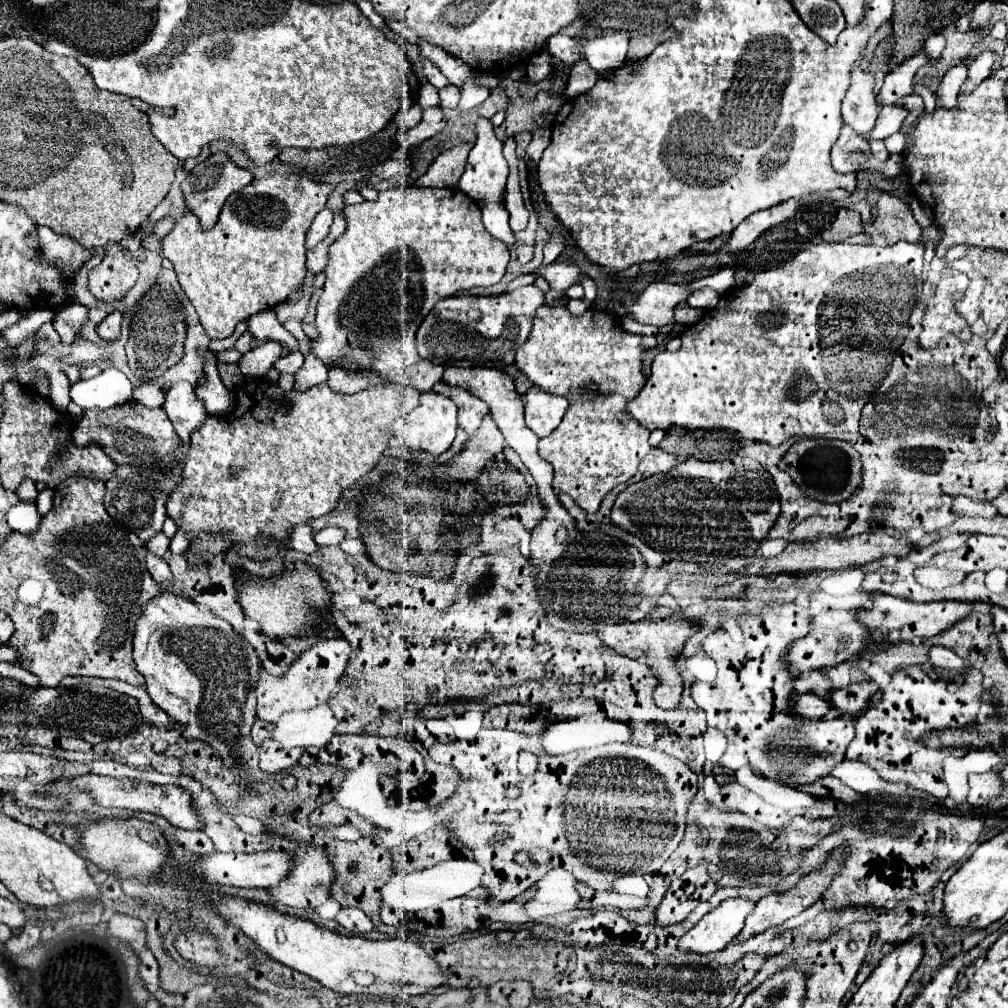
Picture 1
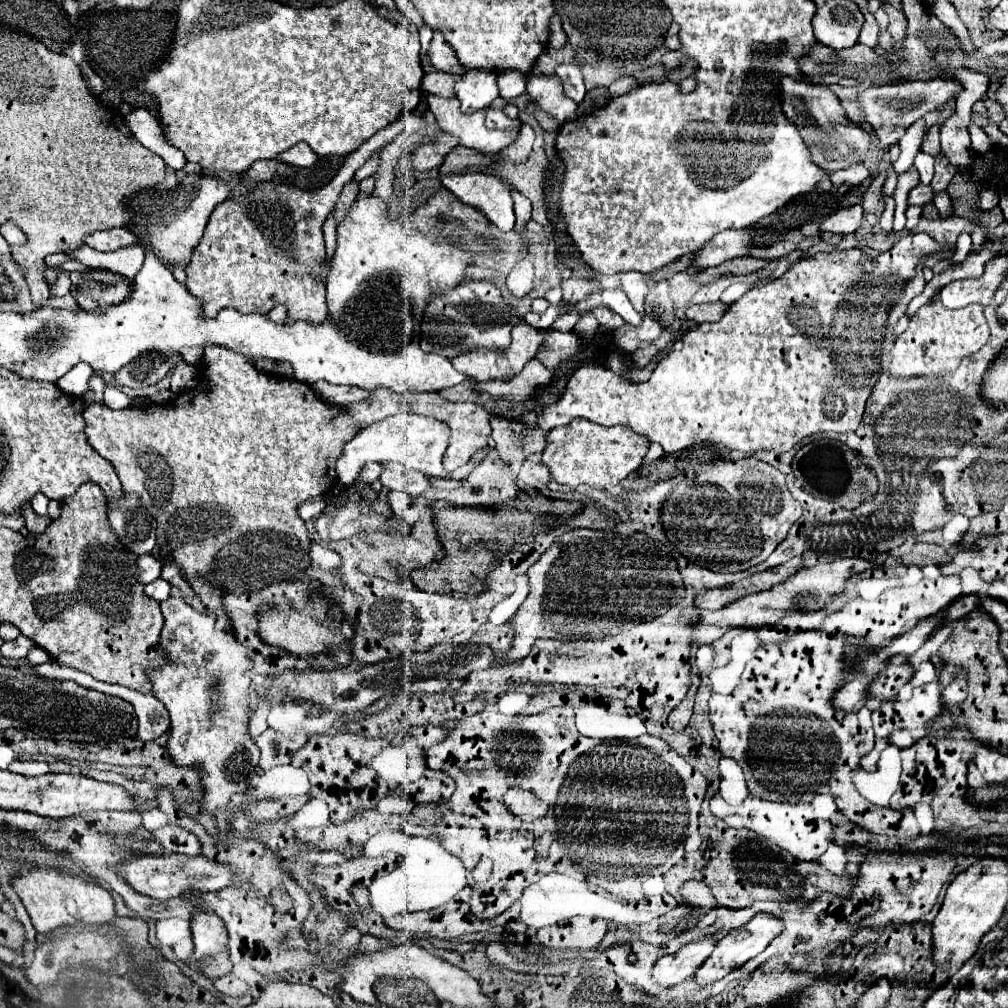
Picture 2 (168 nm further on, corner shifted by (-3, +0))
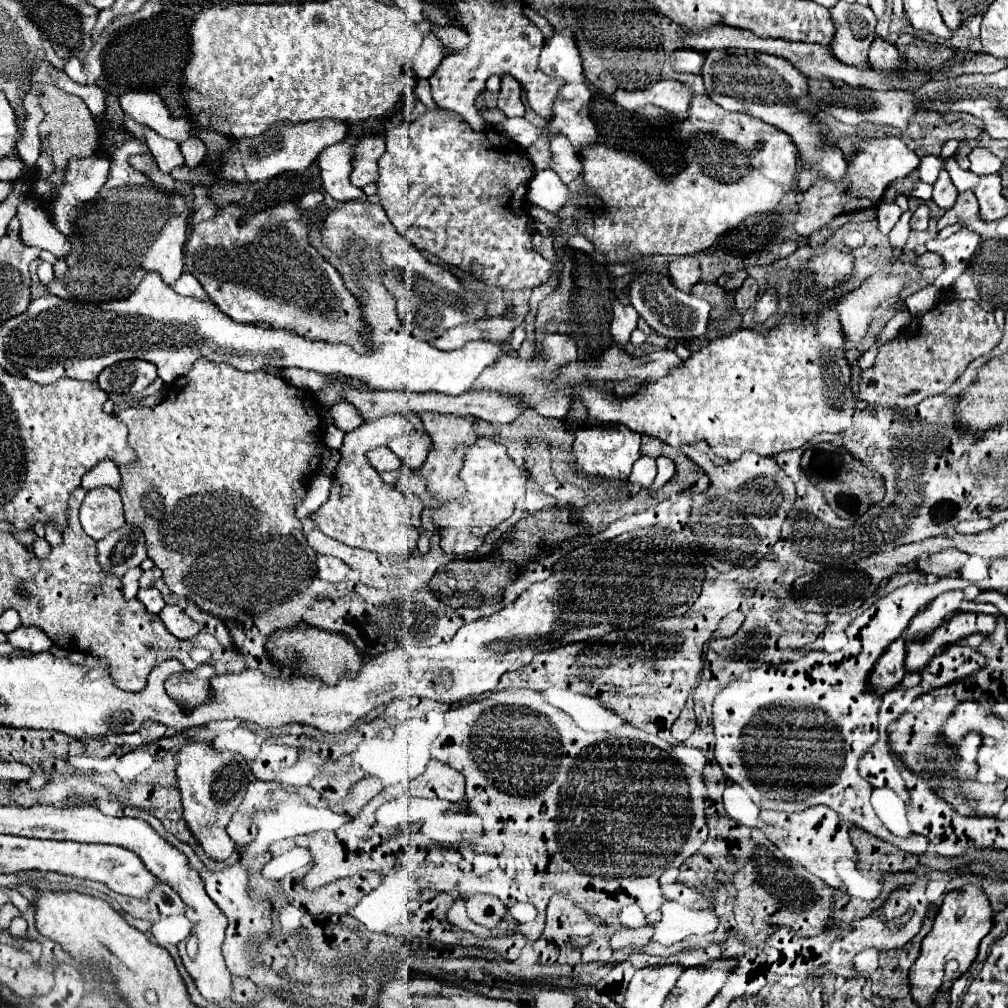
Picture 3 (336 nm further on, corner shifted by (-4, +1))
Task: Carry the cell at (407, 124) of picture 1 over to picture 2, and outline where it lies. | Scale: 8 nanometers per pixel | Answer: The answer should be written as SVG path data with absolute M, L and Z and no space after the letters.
M421 111L395 119L393 123L389 123L387 127L377 131L371 139L367 139L355 153L347 155L339 173L331 179L331 183L327 183L321 189L309 191L309 189L301 189L301 187L281 183L281 181L267 181L267 183L257 185L253 191L247 191L243 197L233 197L233 199L227 199L221 205L217 205L209 217L209 225L207 225L207 231L203 235L201 243L195 247L193 257L191 257L189 265L185 267L185 271L187 271L185 287L191 291L191 295L201 299L205 315L217 315L225 307L233 307L245 315L247 313L269 313L275 305L285 303L289 307L289 317L303 319L309 323L321 323L327 315L325 285L323 285L323 281L319 281L323 267L325 267L325 263L323 263L325 245L323 245L323 233L321 233L323 221L335 209L335 201L339 199L343 185L355 177L355 171L369 159L369 155L375 149L391 143L401 131L419 133L425 125L427 125L427 121Z

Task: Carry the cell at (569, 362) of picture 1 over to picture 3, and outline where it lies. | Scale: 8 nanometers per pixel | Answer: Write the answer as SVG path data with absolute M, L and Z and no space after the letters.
M620 424L610 426L588 426L576 432L572 446L574 466L588 476L600 476L604 480L626 480L632 472L632 464L640 458L640 434Z

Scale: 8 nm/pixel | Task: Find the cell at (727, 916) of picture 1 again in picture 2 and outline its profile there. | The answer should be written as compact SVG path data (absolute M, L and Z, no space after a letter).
M697 939L683 945L677 953L661 957L653 967L655 981L661 985L677 985L687 977L693 977L703 965L703 959L707 959L715 949L715 943L715 939Z

